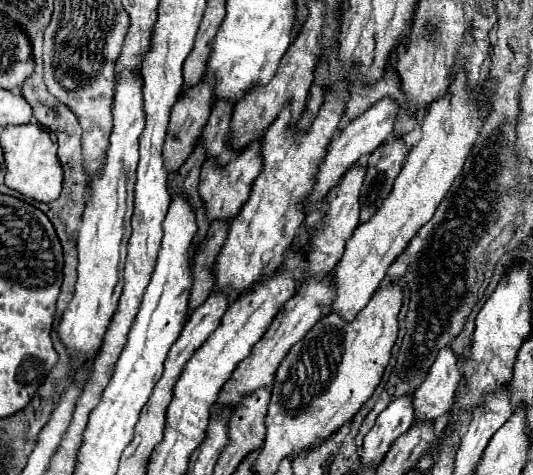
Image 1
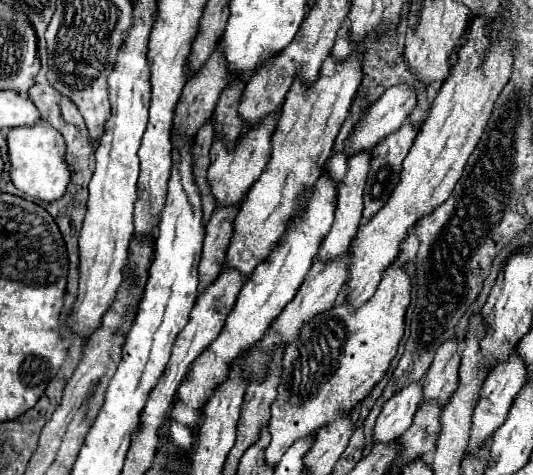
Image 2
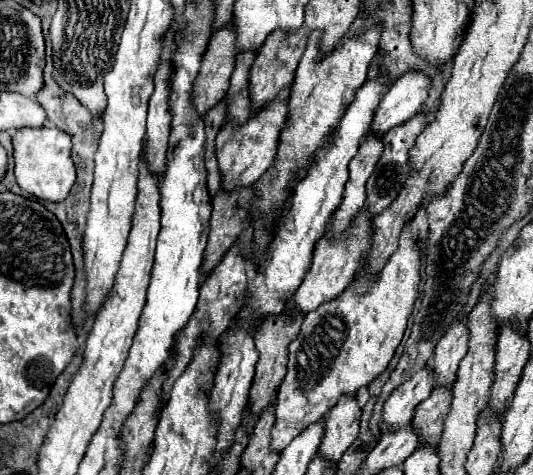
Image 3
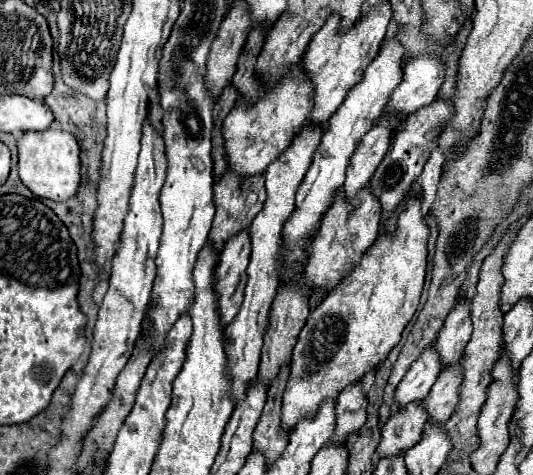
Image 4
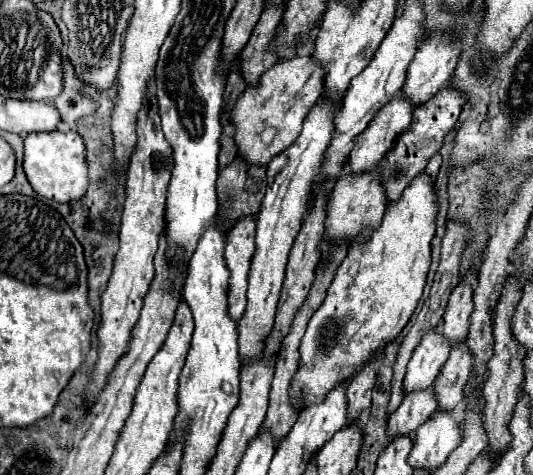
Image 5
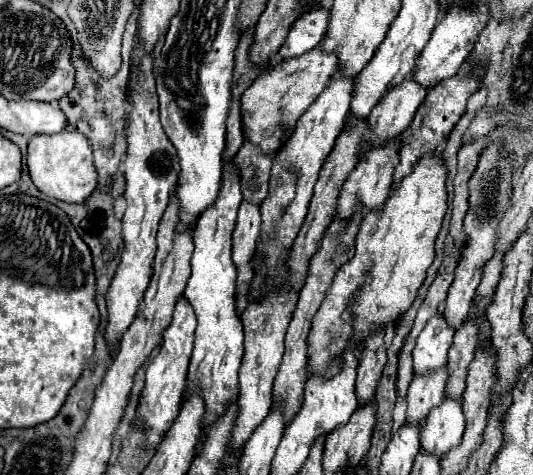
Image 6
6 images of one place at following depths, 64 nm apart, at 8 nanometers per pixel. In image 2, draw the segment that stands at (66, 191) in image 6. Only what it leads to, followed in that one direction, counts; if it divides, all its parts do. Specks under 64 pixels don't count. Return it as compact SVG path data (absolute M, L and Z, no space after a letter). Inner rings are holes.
M36 124L36 126L12 128L6 138L10 154L10 178L14 186L26 196L32 196L36 200L46 200L46 202L60 200L72 178L70 166L66 162L64 136L48 124Z

